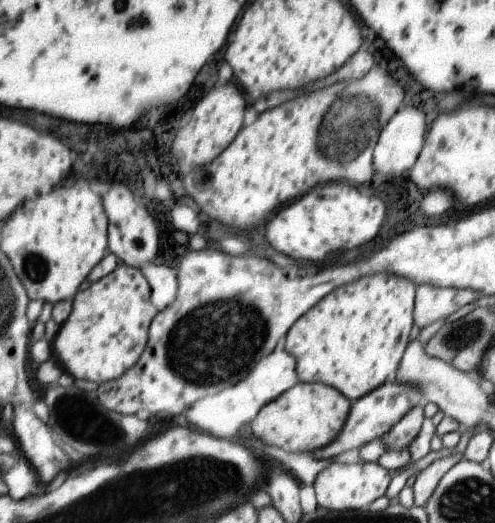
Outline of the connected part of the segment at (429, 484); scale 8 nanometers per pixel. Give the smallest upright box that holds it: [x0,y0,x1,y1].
[413,452,462,507]

